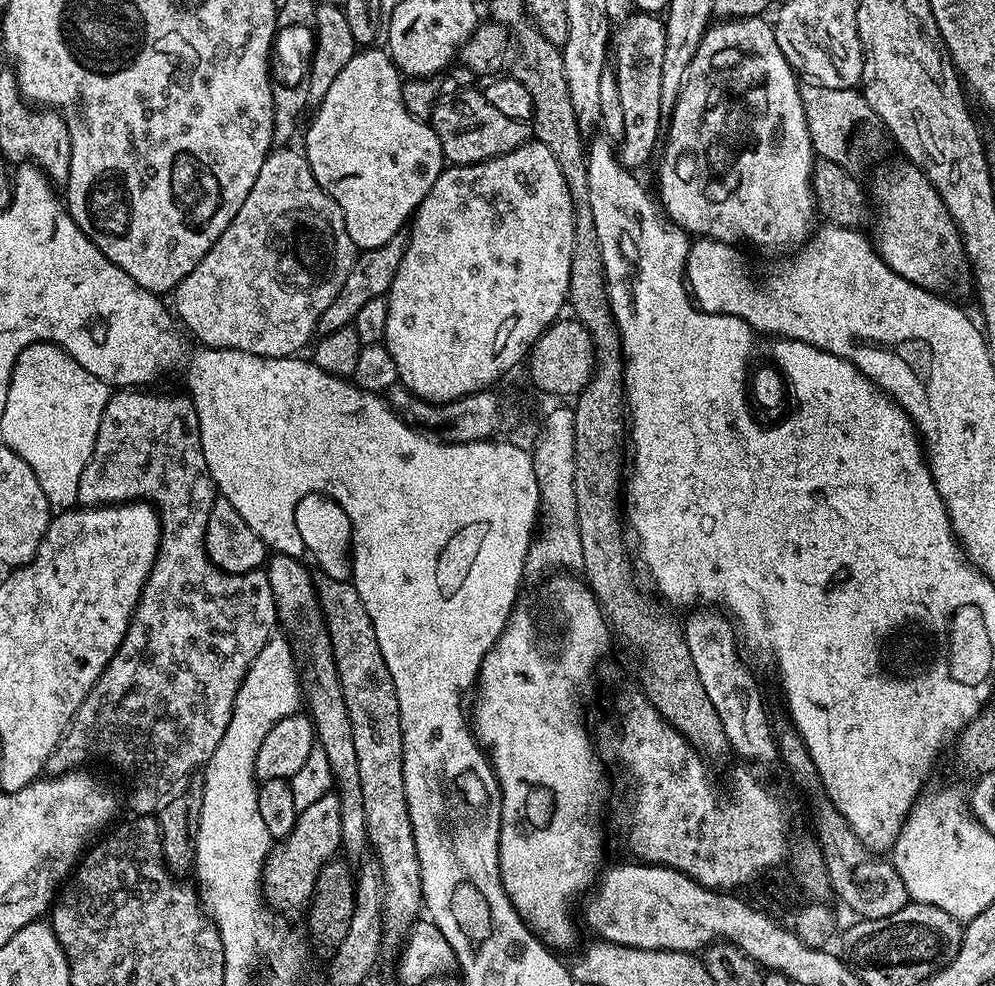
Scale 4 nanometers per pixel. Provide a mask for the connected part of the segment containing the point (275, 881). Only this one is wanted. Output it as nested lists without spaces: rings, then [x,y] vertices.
[[[329,790],[310,806],[297,811],[294,830],[290,830],[283,840],[275,841],[268,851],[262,881],[265,901],[284,914],[288,914],[291,908],[303,909],[312,898],[319,871],[324,863],[337,855],[341,840],[339,798],[335,791]]]

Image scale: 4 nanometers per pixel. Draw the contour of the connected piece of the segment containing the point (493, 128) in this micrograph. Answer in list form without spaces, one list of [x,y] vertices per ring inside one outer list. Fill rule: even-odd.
[[[468,88],[453,100],[441,99],[430,117],[432,129],[442,142],[442,154],[449,165],[477,164],[490,158],[498,158],[533,139],[531,123],[527,120],[509,118],[495,106],[486,102],[483,91]]]

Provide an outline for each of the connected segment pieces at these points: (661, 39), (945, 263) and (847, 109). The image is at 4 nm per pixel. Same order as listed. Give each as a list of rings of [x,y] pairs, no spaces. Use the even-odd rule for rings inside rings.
[[[638,11],[631,15],[617,28],[615,25],[610,44],[614,49],[614,71],[624,127],[624,136],[618,141],[618,155],[625,168],[640,170],[636,168],[642,167],[651,156],[653,159],[662,136],[660,119],[665,115],[662,110],[662,54],[666,54],[666,30],[659,15]]]
[[[903,163],[890,165],[888,176],[876,176],[872,180],[870,204],[874,216],[876,212],[874,247],[886,266],[902,278],[922,286],[928,292],[948,294],[951,288],[960,288],[970,280],[960,232],[930,178],[926,178],[918,165]]]
[[[815,82],[801,83],[798,94],[802,98],[804,126],[810,130],[812,151],[819,159],[834,162],[846,172],[860,171],[880,152],[886,132],[874,114],[863,91],[856,88],[831,88]]]

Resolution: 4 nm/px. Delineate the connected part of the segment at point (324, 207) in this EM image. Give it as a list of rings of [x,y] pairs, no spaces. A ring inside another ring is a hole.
[[[279,148],[269,152],[266,162],[262,162],[262,170],[258,170],[258,178],[230,226],[222,230],[202,262],[174,289],[174,312],[179,323],[209,348],[242,350],[270,358],[296,356],[299,348],[313,339],[312,331],[317,331],[326,306],[334,302],[356,261],[358,249],[350,234],[346,234],[338,202],[318,186],[303,151]]]

